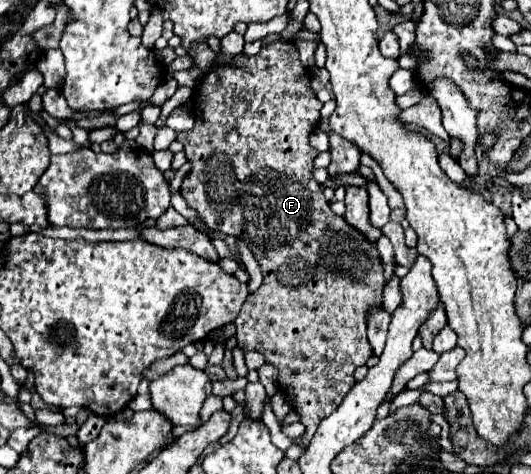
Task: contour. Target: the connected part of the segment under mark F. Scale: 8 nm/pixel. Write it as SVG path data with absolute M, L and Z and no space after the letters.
M291 41L271 43L253 57L239 55L233 67L213 67L205 73L205 77L199 81L199 85L193 91L193 101L195 101L195 107L197 107L197 121L195 121L191 131L177 133L177 141L181 141L185 145L185 155L193 163L193 169L189 171L189 175L183 179L183 185L181 185L181 193L187 201L187 205L197 211L197 215L201 217L201 221L209 229L219 229L221 233L241 237L241 241L251 249L251 253L255 255L255 259L261 267L263 283L257 289L257 293L251 293L245 299L245 305L241 307L241 313L235 319L235 327L237 327L235 337L237 337L237 343L239 343L243 353L251 351L251 349L261 351L265 355L267 363L271 363L279 369L279 387L283 387L281 391L291 397L293 409L299 413L301 423L307 429L305 435L301 439L293 441L293 443L303 443L303 445L309 445L309 441L311 441L313 433L317 431L319 423L329 413L333 413L333 409L337 409L337 405L343 401L343 397L351 391L351 387L355 385L353 371L359 365L365 365L365 361L373 355L373 349L367 341L367 315L373 309L381 309L381 305L383 305L383 287L385 287L383 261L381 261L381 255L377 251L377 245L367 241L367 237L359 229L355 229L351 225L335 225L333 223L333 219L337 219L337 217L331 211L329 201L323 195L323 187L313 179L313 159L317 157L317 151L309 145L309 135L319 125L321 101L315 97L309 83L311 83L309 71L301 65L297 47Z

